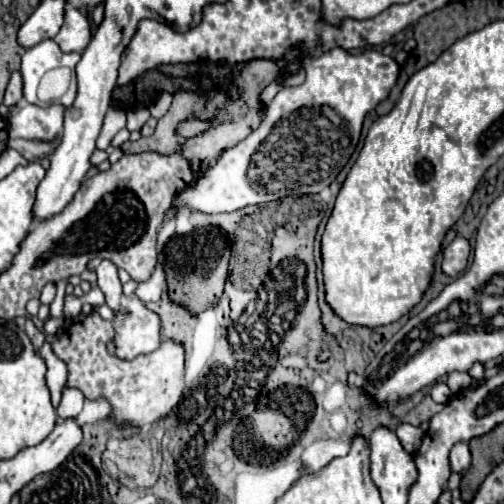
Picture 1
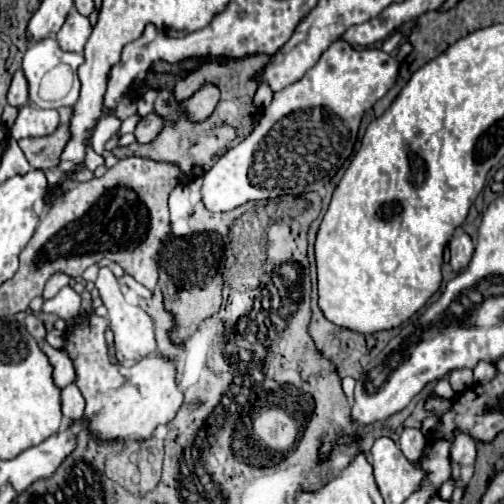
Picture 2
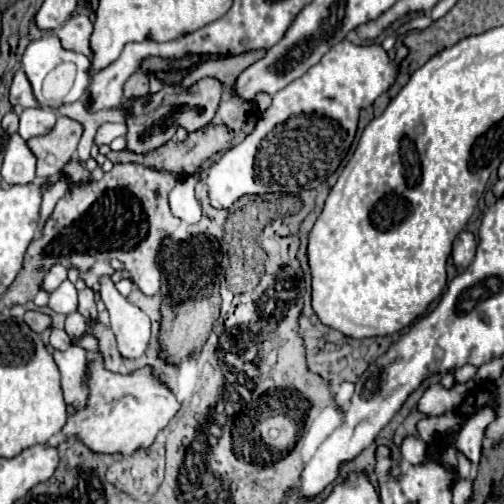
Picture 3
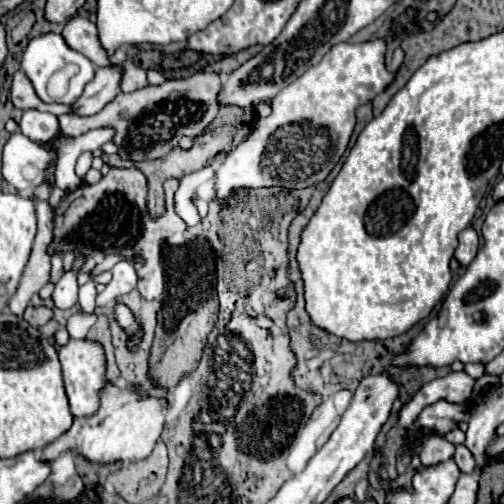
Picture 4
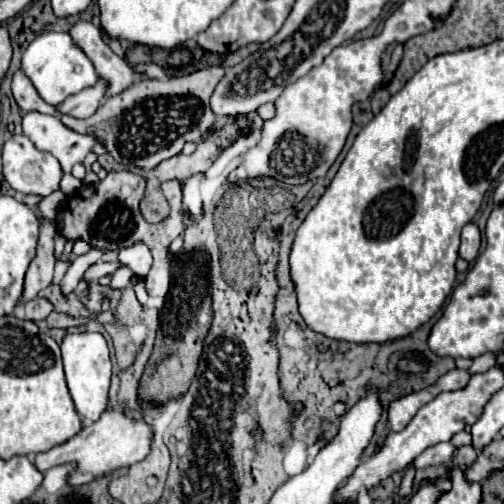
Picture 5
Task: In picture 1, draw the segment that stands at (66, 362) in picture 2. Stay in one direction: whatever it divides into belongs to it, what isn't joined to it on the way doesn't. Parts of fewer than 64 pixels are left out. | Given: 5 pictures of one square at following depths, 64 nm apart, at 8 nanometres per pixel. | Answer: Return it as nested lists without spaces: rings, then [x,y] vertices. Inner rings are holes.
[[[44,342],[44,346],[40,348],[40,356],[46,360],[48,372],[46,372],[46,384],[52,392],[52,400],[56,402],[56,394],[60,394],[60,390],[64,388],[66,380],[68,380],[68,368],[66,364],[52,352],[52,346],[48,342]]]

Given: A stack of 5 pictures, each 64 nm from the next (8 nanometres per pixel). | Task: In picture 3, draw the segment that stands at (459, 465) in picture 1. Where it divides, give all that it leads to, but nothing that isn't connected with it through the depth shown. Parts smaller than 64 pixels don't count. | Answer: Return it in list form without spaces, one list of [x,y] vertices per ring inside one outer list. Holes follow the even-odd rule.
[[[484,408],[484,412],[476,412],[476,416],[470,416],[458,436],[456,448],[460,448],[472,464],[480,462],[482,456],[482,440],[484,440],[484,428],[496,418],[496,408]]]

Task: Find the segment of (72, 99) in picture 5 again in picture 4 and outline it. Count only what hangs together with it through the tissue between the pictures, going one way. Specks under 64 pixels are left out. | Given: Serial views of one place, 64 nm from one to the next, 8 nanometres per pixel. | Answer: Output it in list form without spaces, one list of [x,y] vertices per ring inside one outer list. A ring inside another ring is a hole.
[[[96,68],[96,76],[90,84],[86,84],[82,96],[70,104],[72,112],[78,116],[92,116],[100,112],[116,94],[122,72],[112,68]]]

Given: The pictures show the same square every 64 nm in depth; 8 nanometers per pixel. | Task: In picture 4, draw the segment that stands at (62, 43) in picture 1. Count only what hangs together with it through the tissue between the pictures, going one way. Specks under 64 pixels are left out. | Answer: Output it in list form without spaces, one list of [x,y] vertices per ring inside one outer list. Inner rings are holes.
[[[74,16],[62,30],[62,36],[66,44],[80,54],[84,54],[94,66],[98,68],[116,68],[116,62],[108,56],[108,52],[102,48],[96,24],[92,24],[88,18]]]

